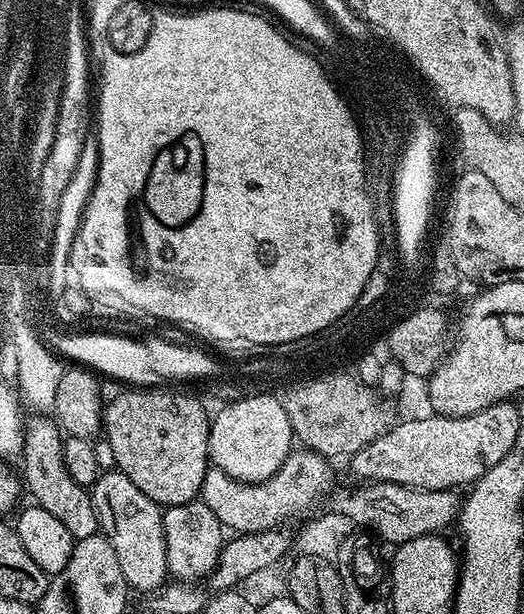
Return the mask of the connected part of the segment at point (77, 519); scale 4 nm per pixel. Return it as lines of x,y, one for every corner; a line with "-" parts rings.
34,415
25,422
25,438
20,454
22,461
21,480
24,482
25,492
31,493
33,504
39,505
48,515
56,515
64,527
75,539
90,537
99,532
98,516
90,498
90,489
85,485
78,485
68,475
68,467
64,467
63,434
57,424
49,416

